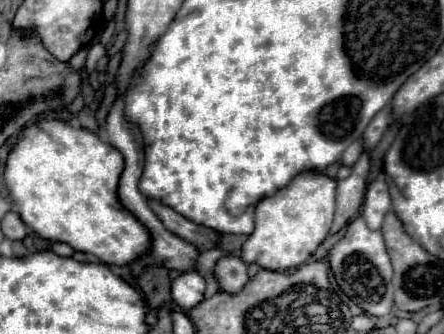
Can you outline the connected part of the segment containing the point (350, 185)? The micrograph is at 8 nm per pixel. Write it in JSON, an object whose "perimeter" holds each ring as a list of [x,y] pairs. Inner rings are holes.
{"perimeter":[[[363,151],[361,157],[357,159],[357,163],[353,165],[353,173],[347,179],[337,183],[337,211],[335,211],[335,221],[333,221],[331,233],[337,233],[339,229],[343,229],[349,223],[349,219],[359,211],[369,169],[369,155],[367,151]]]}

